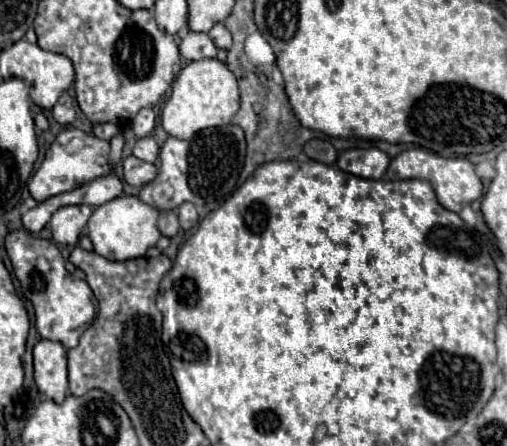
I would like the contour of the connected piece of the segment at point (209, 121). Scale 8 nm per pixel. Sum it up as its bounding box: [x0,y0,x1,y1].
[161,59,239,139]

